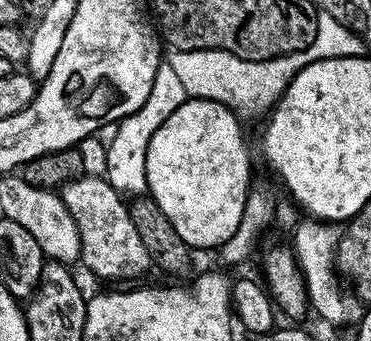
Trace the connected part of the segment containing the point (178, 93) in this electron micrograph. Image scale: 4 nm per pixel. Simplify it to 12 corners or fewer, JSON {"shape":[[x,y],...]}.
{"shape":[[162,62],[147,102],[120,120],[104,179],[126,197],[148,193],[151,134],[187,97]]}

